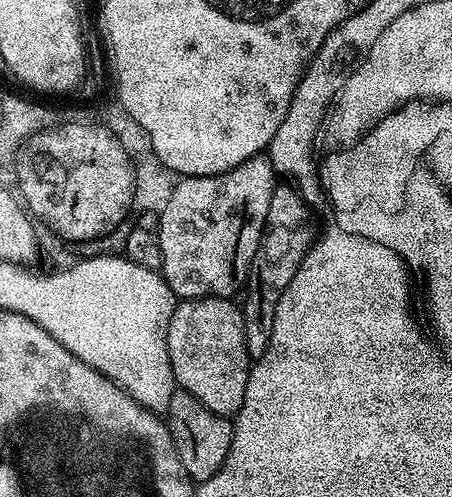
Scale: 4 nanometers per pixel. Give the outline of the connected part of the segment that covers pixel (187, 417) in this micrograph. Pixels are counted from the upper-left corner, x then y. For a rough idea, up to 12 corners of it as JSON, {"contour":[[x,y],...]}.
{"contour":[[177,390],[166,423],[193,481],[224,465],[232,420]]}

